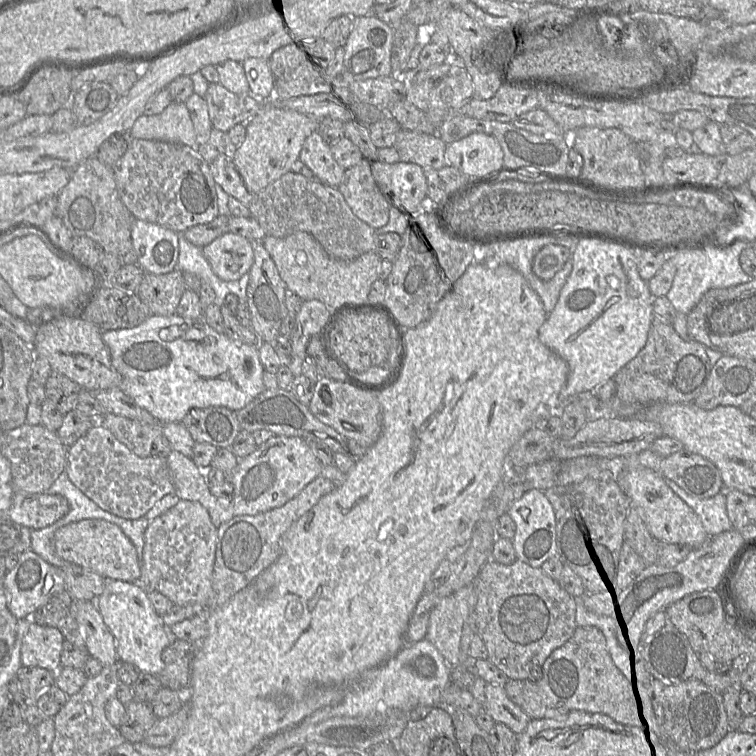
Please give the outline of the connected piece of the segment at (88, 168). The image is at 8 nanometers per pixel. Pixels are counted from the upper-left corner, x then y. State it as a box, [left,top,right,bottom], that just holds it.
[56,157,135,257]

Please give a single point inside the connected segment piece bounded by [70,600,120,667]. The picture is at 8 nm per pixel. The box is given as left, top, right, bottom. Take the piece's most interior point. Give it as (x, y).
(100, 644)

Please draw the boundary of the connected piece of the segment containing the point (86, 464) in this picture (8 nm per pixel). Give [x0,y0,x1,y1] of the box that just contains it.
[67,426,174,519]

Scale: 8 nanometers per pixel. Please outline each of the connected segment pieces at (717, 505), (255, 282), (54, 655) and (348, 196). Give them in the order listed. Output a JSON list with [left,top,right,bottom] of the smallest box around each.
[[665,479,734,537],[247,240,288,341],[21,622,64,672],[338,162,388,230]]

